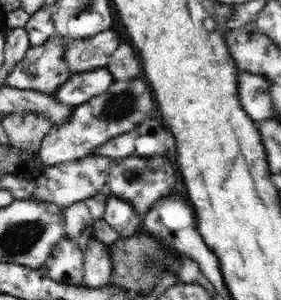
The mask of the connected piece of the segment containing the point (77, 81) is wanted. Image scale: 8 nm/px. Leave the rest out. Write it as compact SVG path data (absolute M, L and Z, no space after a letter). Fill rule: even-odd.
M105 67L93 71L71 73L70 78L54 92L56 101L74 108L104 94L115 80Z

